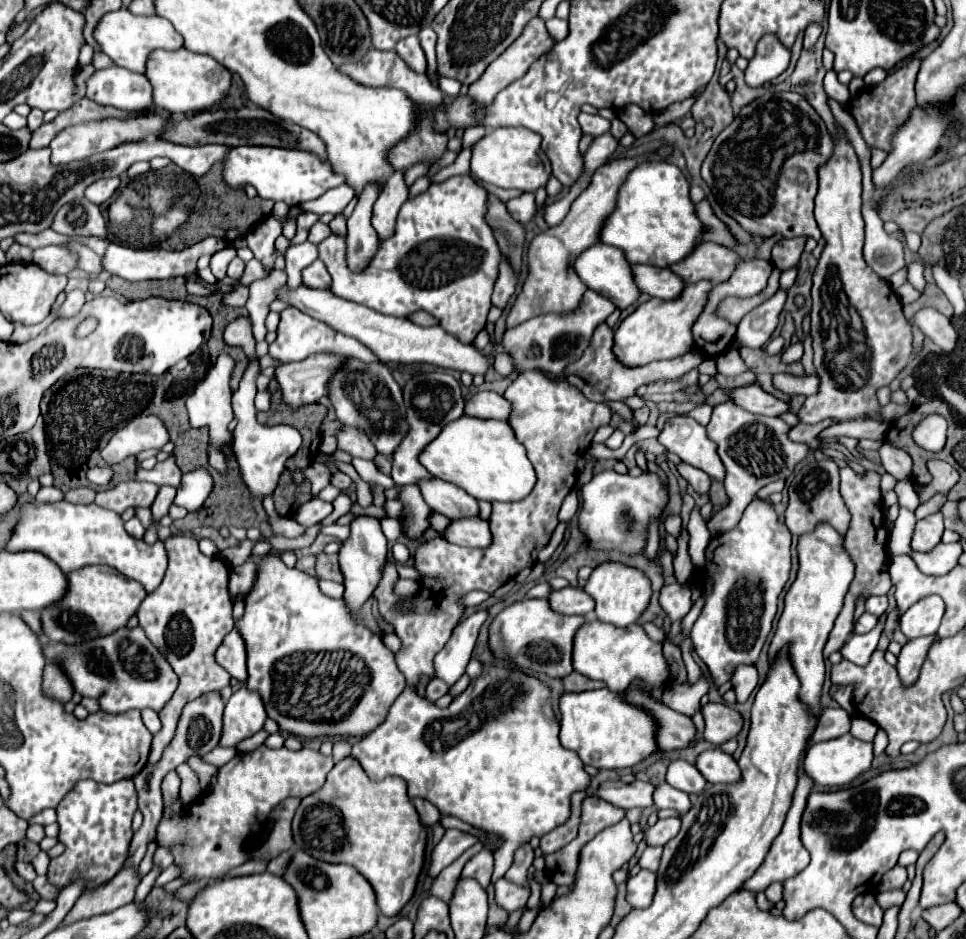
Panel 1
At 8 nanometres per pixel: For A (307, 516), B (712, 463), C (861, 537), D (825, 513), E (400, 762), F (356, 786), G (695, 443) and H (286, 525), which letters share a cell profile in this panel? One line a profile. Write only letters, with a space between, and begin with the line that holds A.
A
B G
C
D
E
F
H

